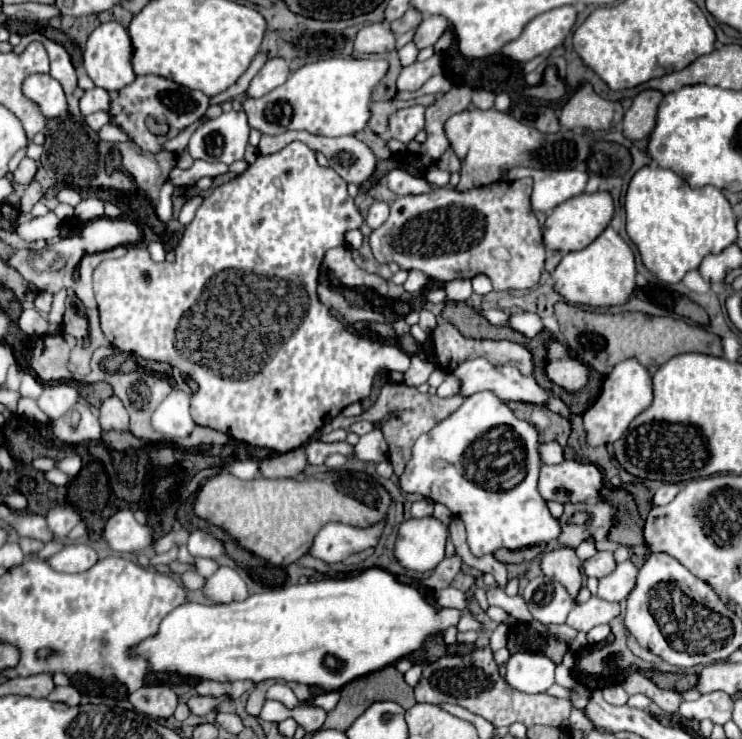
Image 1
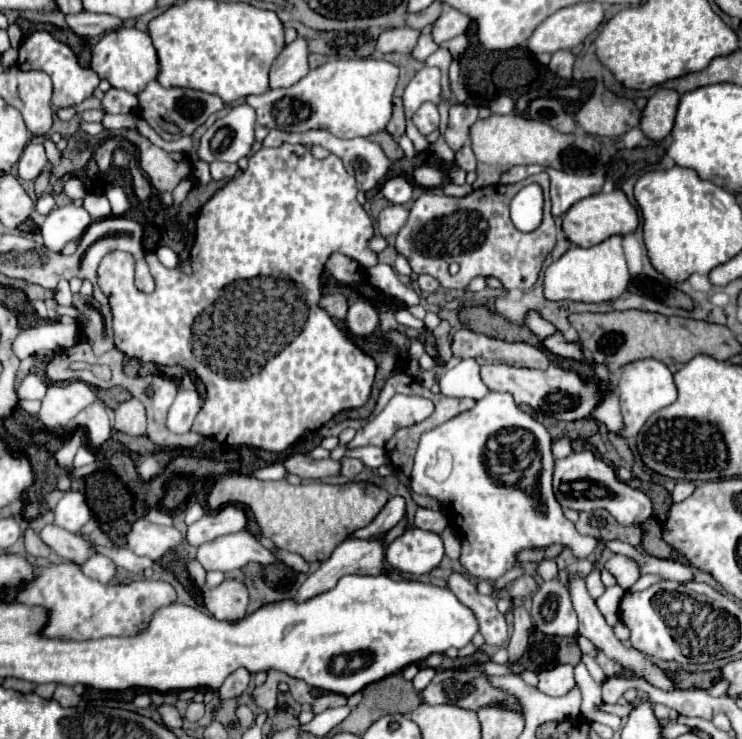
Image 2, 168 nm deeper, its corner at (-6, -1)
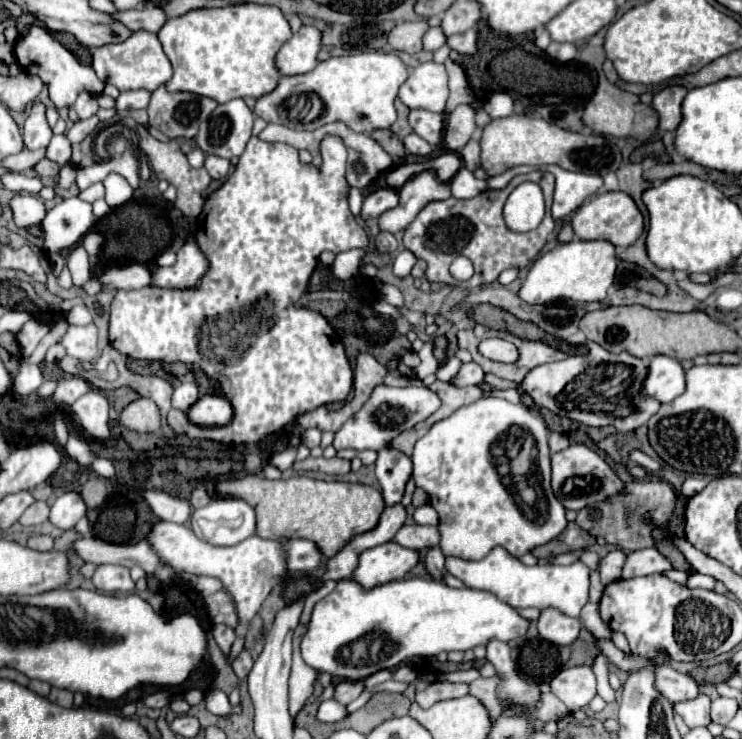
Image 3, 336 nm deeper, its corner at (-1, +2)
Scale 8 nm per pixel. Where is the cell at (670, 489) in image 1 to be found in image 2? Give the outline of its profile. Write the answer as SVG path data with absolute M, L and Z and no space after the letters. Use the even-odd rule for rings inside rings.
M680 480L680 482L676 482L676 488L672 490L672 502L682 502L682 500L688 498L694 490L696 490L694 482L688 482L688 480Z

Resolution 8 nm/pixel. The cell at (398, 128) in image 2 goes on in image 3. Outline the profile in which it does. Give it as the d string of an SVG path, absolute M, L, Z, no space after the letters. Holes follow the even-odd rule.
M397 99L395 101L395 109L397 109L397 121L391 125L391 131L399 137L399 139L403 139L403 137L407 137L413 129L409 127L409 123L407 123L407 115L409 115L409 109Z

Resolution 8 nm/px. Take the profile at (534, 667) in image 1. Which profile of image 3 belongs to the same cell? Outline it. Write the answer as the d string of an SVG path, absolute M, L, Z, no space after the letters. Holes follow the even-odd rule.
M569 667L563 669L559 675L555 675L549 681L551 693L559 697L571 713L583 709L589 705L589 701L595 697L595 675L591 667Z

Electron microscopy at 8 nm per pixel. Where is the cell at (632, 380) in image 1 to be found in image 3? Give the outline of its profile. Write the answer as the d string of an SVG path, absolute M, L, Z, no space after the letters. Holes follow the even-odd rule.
M655 355L649 359L647 365L647 377L641 385L643 397L653 397L659 403L669 403L675 397L679 397L685 389L685 371L679 361Z

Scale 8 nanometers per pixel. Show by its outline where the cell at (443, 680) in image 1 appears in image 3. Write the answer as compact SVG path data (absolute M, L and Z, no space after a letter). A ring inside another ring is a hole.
M435 681L431 685L427 685L425 689L417 691L417 703L427 709L437 701L443 699L455 699L455 697L463 697L469 693L469 685L467 683L449 683L449 681Z

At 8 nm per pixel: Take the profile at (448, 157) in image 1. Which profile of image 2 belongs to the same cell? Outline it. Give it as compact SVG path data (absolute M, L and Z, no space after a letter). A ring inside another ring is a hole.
M464 144L464 146L456 152L454 164L460 166L460 168L464 168L466 172L476 170L476 158L474 158L474 152L472 152L472 146L470 146L470 144Z

